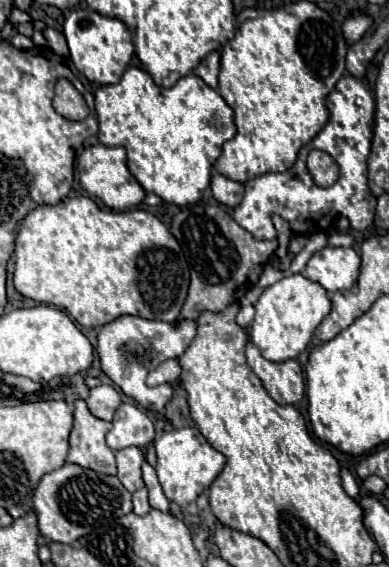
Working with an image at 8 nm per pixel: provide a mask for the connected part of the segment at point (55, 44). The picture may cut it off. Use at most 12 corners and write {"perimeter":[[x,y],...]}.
{"perimeter":[[47,27],[44,37],[54,53],[66,59],[69,49],[62,32]]}

